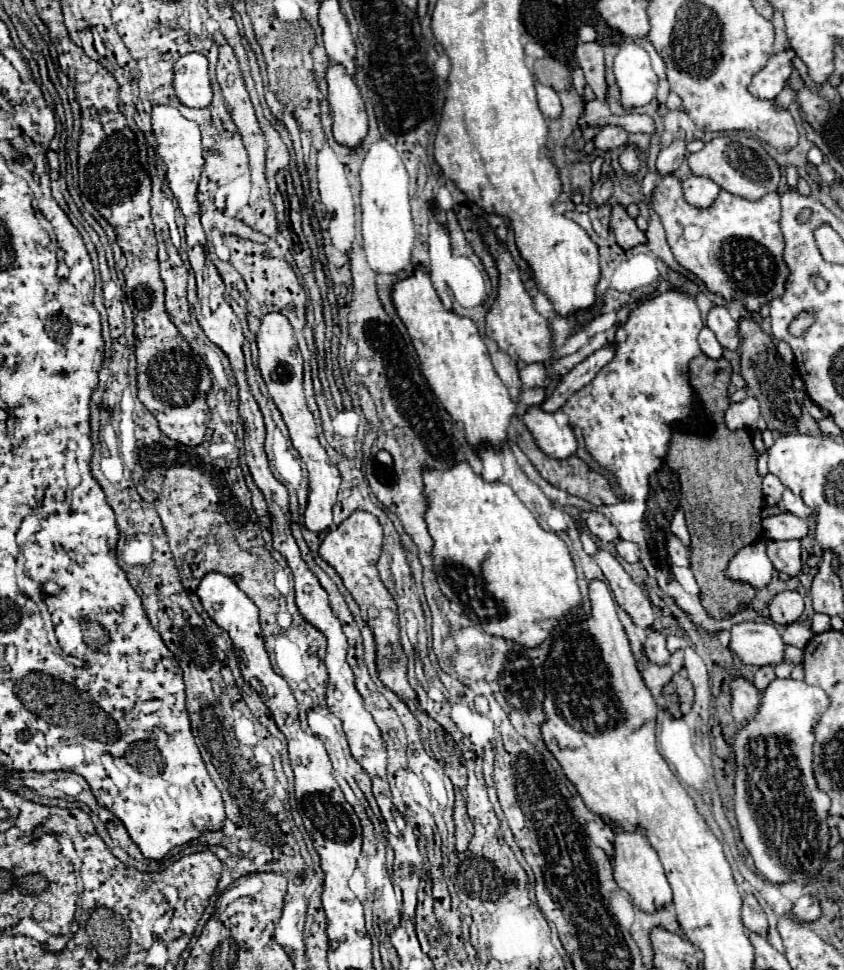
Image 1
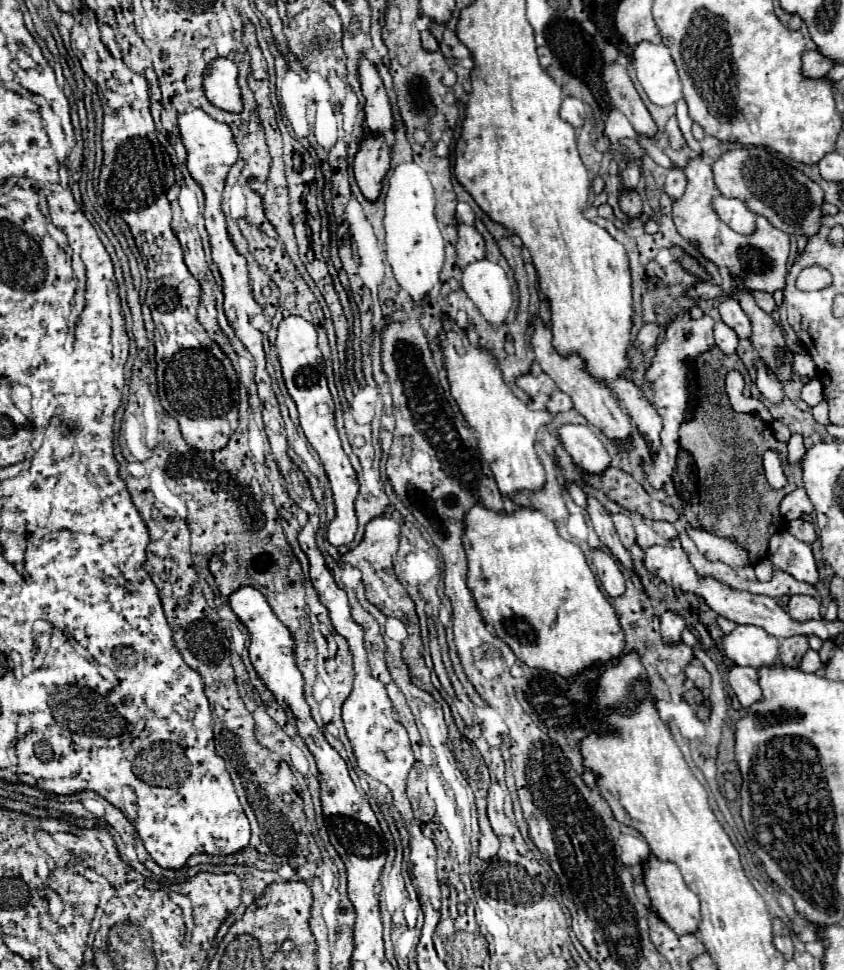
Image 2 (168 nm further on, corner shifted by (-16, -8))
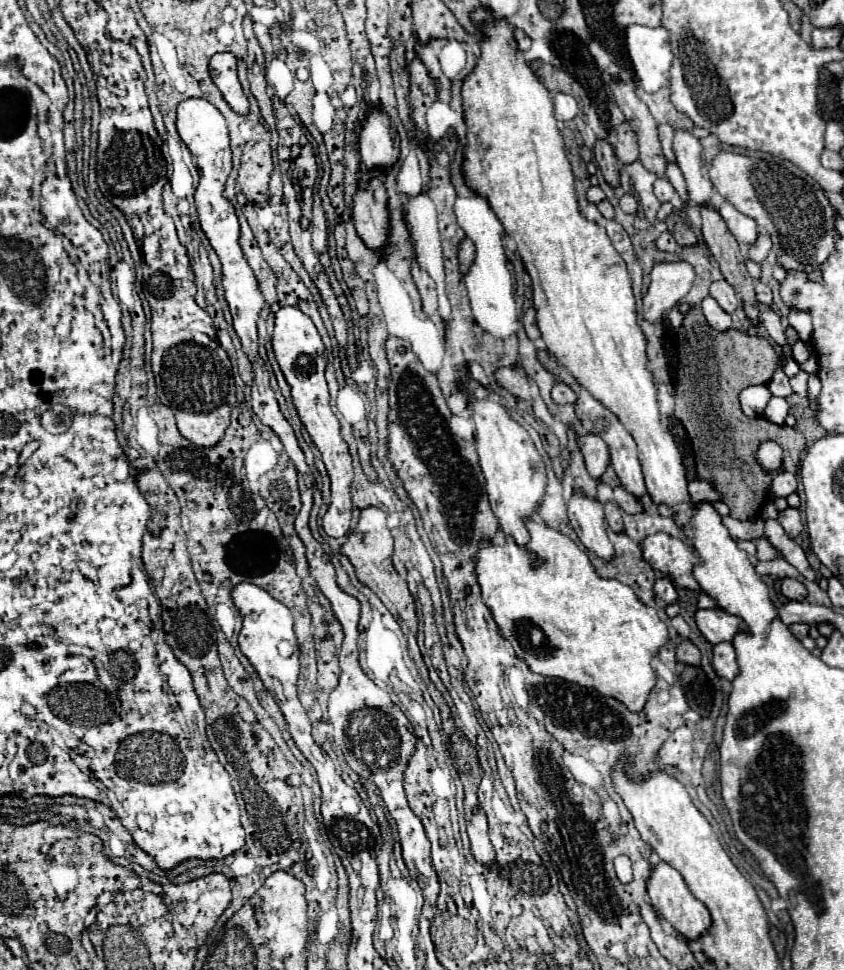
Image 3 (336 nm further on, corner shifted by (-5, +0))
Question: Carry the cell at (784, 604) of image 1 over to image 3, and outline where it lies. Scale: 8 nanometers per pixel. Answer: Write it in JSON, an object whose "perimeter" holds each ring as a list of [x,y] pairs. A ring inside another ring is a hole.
{"perimeter":[[[785,578],[783,584],[781,584],[781,594],[787,598],[787,600],[805,600],[807,598],[807,590],[801,582],[797,580],[791,580],[791,578]]]}

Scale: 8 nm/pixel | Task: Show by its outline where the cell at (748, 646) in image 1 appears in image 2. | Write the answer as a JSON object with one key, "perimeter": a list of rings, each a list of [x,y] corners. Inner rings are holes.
{"perimeter":[[[736,626],[722,638],[724,654],[738,666],[770,666],[778,660],[778,642],[772,636],[764,636],[758,626]],[[774,640],[774,644],[766,644]]]}

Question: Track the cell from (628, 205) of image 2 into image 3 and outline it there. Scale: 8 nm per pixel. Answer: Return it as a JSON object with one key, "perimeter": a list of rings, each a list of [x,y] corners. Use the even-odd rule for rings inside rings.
{"perimeter":[[[597,140],[595,144],[595,160],[597,160],[597,166],[601,168],[603,172],[603,178],[613,186],[617,188],[619,186],[619,168],[617,168],[617,158],[613,154],[613,148],[607,140]]]}

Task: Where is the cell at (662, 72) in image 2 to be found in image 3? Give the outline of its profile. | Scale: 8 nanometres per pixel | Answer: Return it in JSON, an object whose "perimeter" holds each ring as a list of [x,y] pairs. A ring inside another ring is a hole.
{"perimeter":[[[633,24],[627,28],[625,42],[633,70],[643,90],[653,94],[667,86],[673,60],[669,48],[669,32],[663,26],[649,28]]]}

